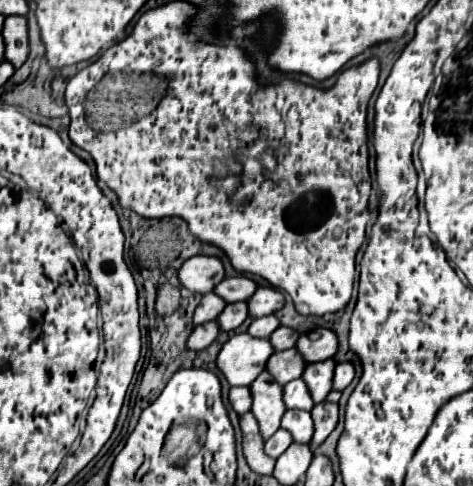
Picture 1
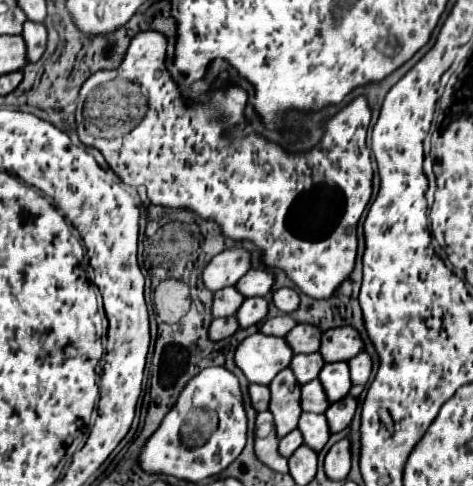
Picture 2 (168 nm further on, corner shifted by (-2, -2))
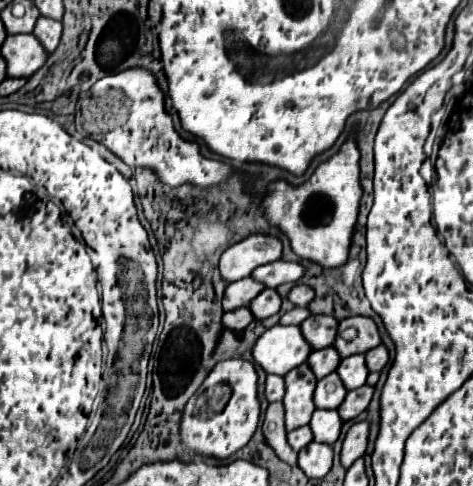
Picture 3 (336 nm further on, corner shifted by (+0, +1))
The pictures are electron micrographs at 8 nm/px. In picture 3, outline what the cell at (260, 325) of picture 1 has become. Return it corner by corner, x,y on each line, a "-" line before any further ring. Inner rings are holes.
294,306
280,318
280,324
302,324
310,314
312,312
308,312
308,306

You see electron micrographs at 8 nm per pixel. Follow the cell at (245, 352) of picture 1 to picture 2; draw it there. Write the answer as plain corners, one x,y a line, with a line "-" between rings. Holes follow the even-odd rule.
254,333
238,345
234,363
250,383
268,385
282,369
288,367
292,355
294,353
284,337

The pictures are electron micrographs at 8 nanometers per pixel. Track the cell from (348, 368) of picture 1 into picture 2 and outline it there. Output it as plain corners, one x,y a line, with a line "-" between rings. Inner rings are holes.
362,351
354,359
348,361
348,367
350,367
350,381
352,381
352,385
366,385
368,377
370,377
370,371
372,371
370,357

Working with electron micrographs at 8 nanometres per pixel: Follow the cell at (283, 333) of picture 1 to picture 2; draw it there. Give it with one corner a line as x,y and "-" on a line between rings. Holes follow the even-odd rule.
296,325
286,333
286,341
290,343
294,353
314,353
320,347
322,331
314,325

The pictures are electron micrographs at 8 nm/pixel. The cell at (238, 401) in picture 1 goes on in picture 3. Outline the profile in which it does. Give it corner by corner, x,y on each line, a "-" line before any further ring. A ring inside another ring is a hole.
268,376
266,378
266,398
270,402
284,398
284,378
282,376

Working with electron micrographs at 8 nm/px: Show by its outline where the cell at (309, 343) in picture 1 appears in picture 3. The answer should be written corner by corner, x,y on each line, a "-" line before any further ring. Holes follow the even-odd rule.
368,316
344,318
344,320
340,322
340,332
346,330
346,328
350,328
350,326
356,326
356,328
358,328
358,338
352,340
352,342
346,342
346,340
338,334
338,338
336,338
336,342
334,342
334,346
336,346
336,350
340,352
342,358
352,356
352,354
364,354
364,352
376,348
376,346
382,342
382,340
380,340
378,326
376,326
376,322
374,322
372,318
368,318

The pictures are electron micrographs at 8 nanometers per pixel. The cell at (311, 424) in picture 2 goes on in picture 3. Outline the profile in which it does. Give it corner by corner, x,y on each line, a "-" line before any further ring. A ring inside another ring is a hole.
316,410
310,420
314,440
324,444
334,444
338,440
342,432
342,424
344,422
336,410

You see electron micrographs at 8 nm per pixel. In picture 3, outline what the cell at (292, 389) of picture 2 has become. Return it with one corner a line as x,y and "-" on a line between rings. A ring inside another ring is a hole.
302,364
294,370
290,370
284,376
284,380
286,380
286,396
284,396
286,430
290,432
290,430
310,424
312,412
316,410
312,392
316,390
318,378
312,374
308,364

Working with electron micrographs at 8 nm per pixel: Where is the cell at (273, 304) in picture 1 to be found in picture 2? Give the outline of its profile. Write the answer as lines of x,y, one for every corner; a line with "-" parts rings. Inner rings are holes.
288,287
272,291
270,301
272,301
282,313
292,313
292,311
296,311
296,307
298,307
298,303
300,303
298,293
296,293
294,289
288,289

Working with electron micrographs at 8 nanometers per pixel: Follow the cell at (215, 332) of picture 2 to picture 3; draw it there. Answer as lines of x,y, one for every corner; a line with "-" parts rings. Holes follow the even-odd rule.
248,306
236,308
232,312
224,312
224,318
222,318
224,326
230,328
230,330
244,330
252,320
254,320
254,316
252,316

